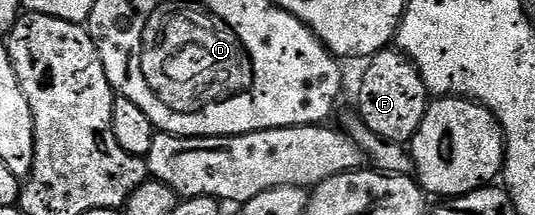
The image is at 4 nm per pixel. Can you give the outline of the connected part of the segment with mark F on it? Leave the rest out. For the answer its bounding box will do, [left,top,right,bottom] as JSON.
[358,48,430,144]

